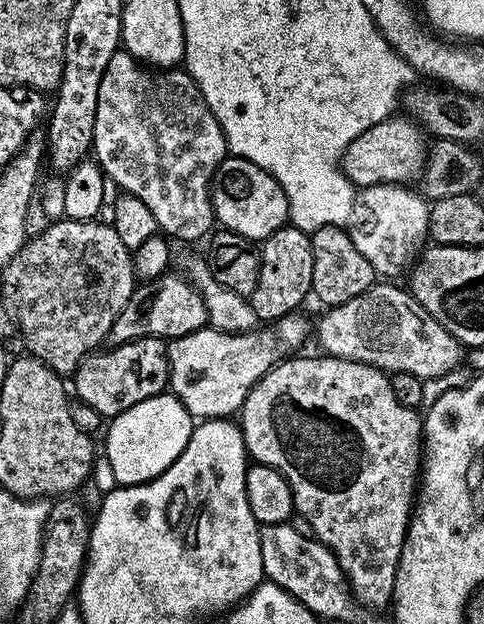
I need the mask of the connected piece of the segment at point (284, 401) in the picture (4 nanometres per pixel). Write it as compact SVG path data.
M284 357L251 387L241 411L243 439L255 462L277 468L285 476L293 492L295 514L311 525L316 540L335 553L356 602L364 608L388 605L395 593L403 541L421 478L424 419L418 409L397 400L390 377L376 366L348 358L318 357Z

